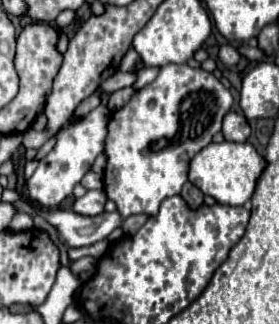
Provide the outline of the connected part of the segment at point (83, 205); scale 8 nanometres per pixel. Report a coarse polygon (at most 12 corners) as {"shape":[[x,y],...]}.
{"shape":[[86,191],[72,209],[78,215],[94,217],[104,211],[106,193]]}

